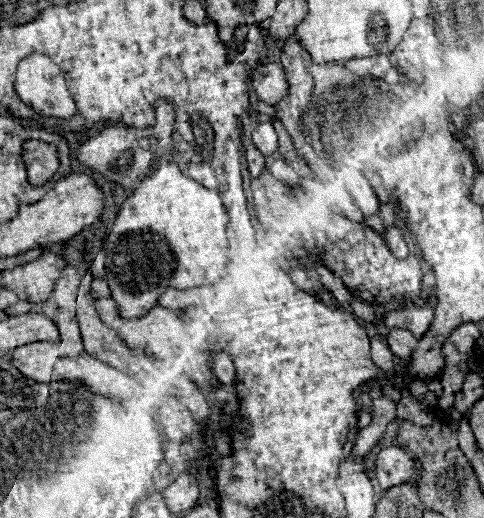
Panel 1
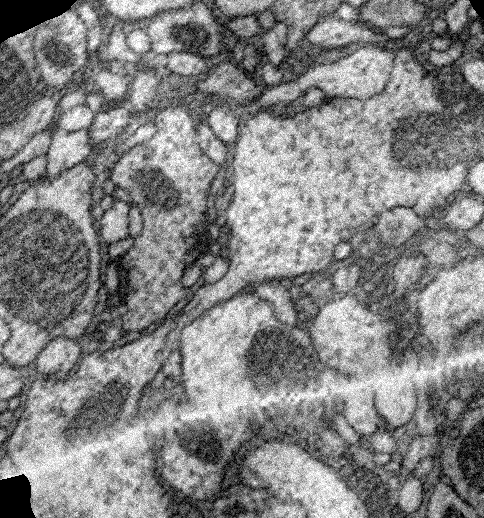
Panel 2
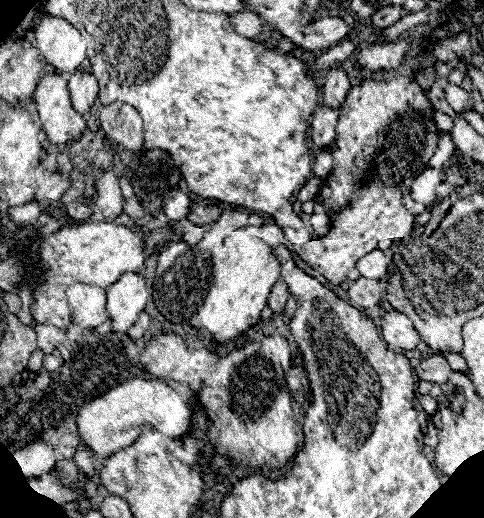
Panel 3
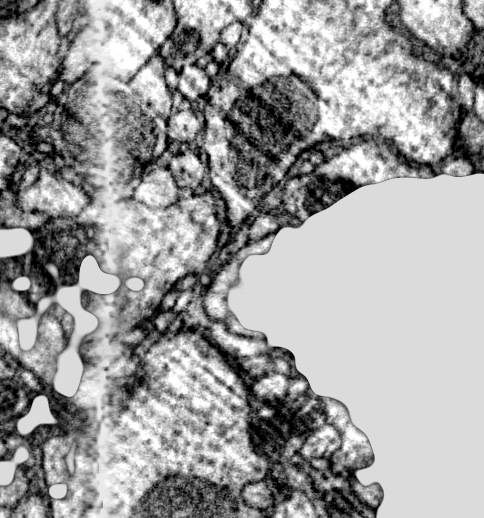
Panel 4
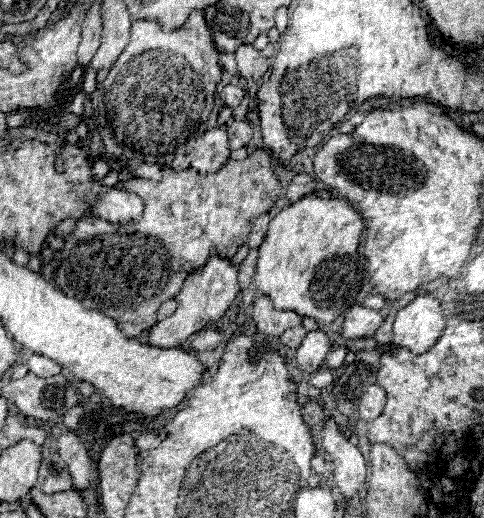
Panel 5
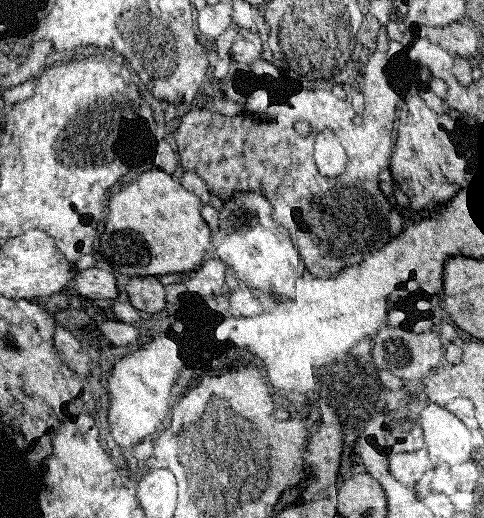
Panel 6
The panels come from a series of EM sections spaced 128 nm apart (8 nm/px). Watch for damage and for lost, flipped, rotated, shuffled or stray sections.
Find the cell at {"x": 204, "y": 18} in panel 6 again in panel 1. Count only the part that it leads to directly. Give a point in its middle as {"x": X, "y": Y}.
{"x": 289, "y": 11}

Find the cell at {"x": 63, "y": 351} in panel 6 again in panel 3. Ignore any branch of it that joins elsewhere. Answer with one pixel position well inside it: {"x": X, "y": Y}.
{"x": 109, "y": 205}

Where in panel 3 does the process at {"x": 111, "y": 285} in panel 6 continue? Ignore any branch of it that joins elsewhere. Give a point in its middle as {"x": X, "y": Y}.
{"x": 126, "y": 298}

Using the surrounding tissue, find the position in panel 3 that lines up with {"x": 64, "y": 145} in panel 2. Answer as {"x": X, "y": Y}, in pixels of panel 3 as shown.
{"x": 482, "y": 128}

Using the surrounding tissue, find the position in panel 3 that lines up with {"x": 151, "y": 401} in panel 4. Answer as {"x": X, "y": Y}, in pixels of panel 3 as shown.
{"x": 261, "y": 128}

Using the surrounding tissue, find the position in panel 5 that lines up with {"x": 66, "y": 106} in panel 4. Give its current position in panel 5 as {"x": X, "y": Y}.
{"x": 101, "y": 107}

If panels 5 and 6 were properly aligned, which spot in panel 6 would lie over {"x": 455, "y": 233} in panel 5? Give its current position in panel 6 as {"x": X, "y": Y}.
{"x": 11, "y": 206}

